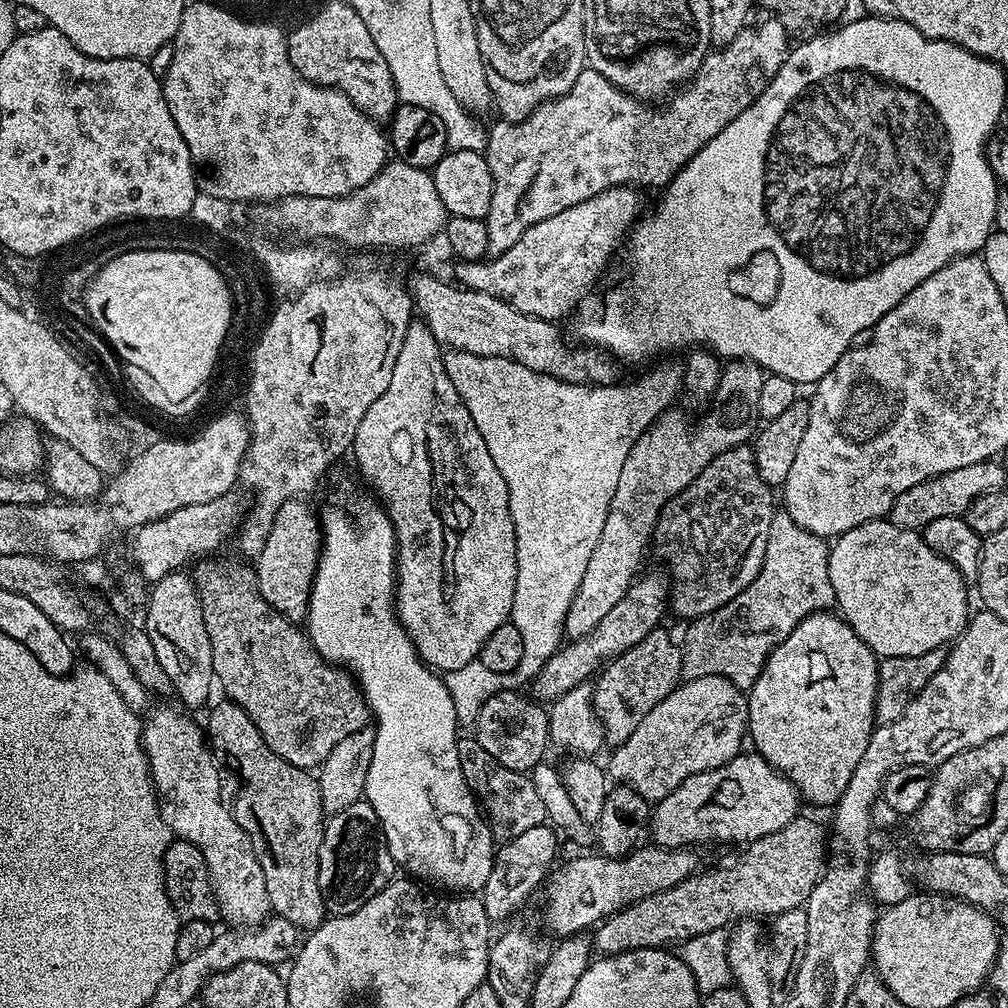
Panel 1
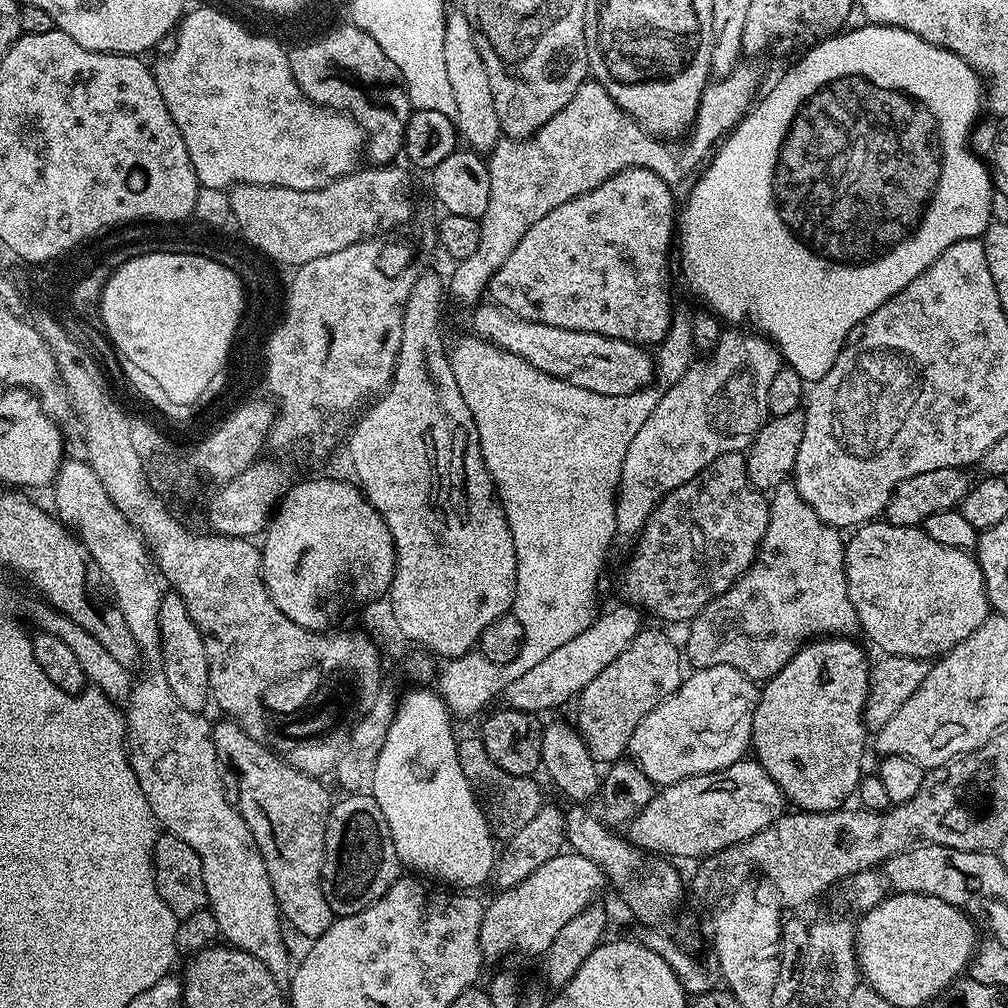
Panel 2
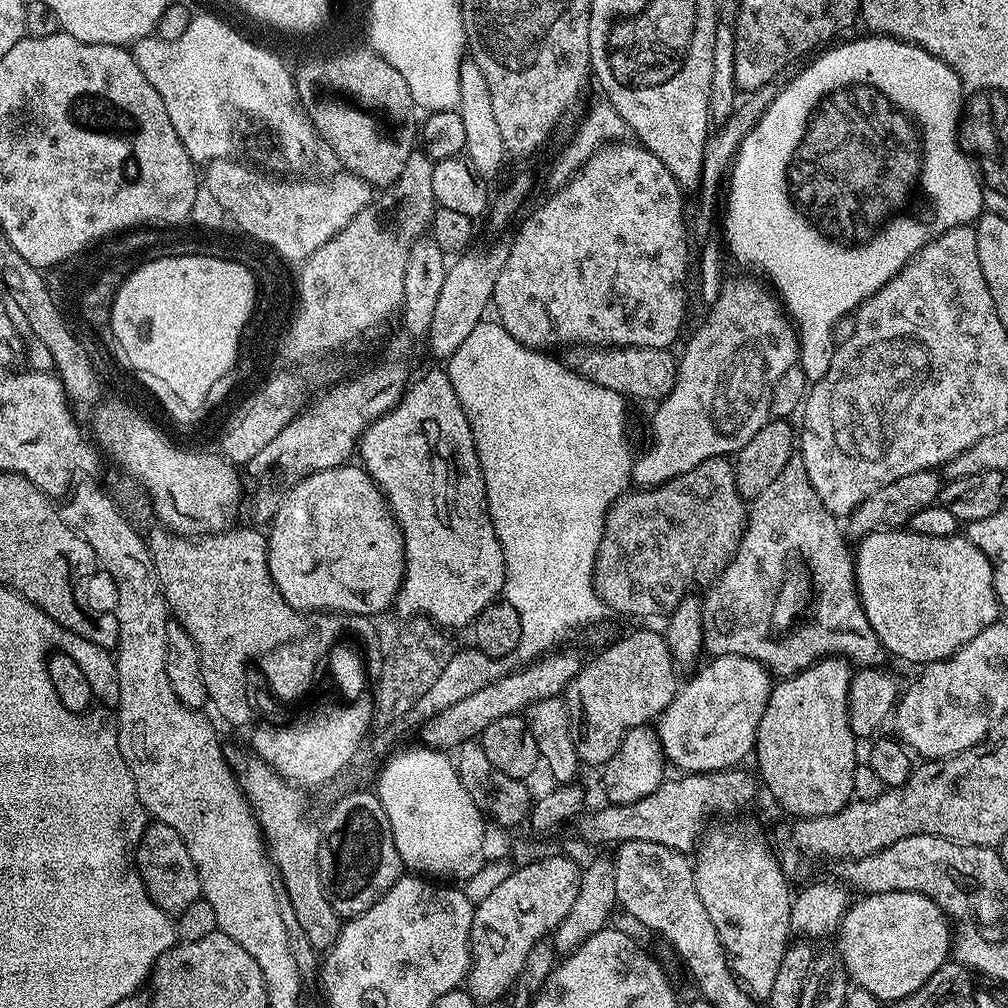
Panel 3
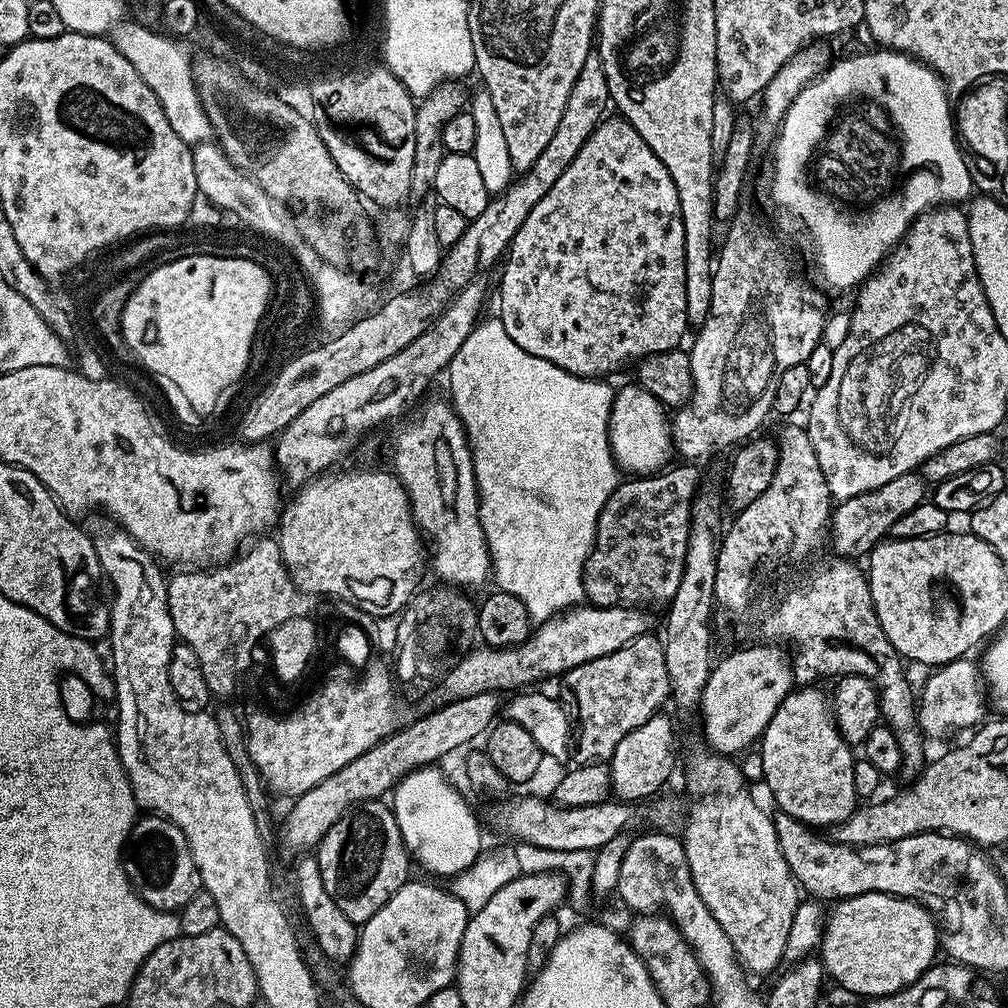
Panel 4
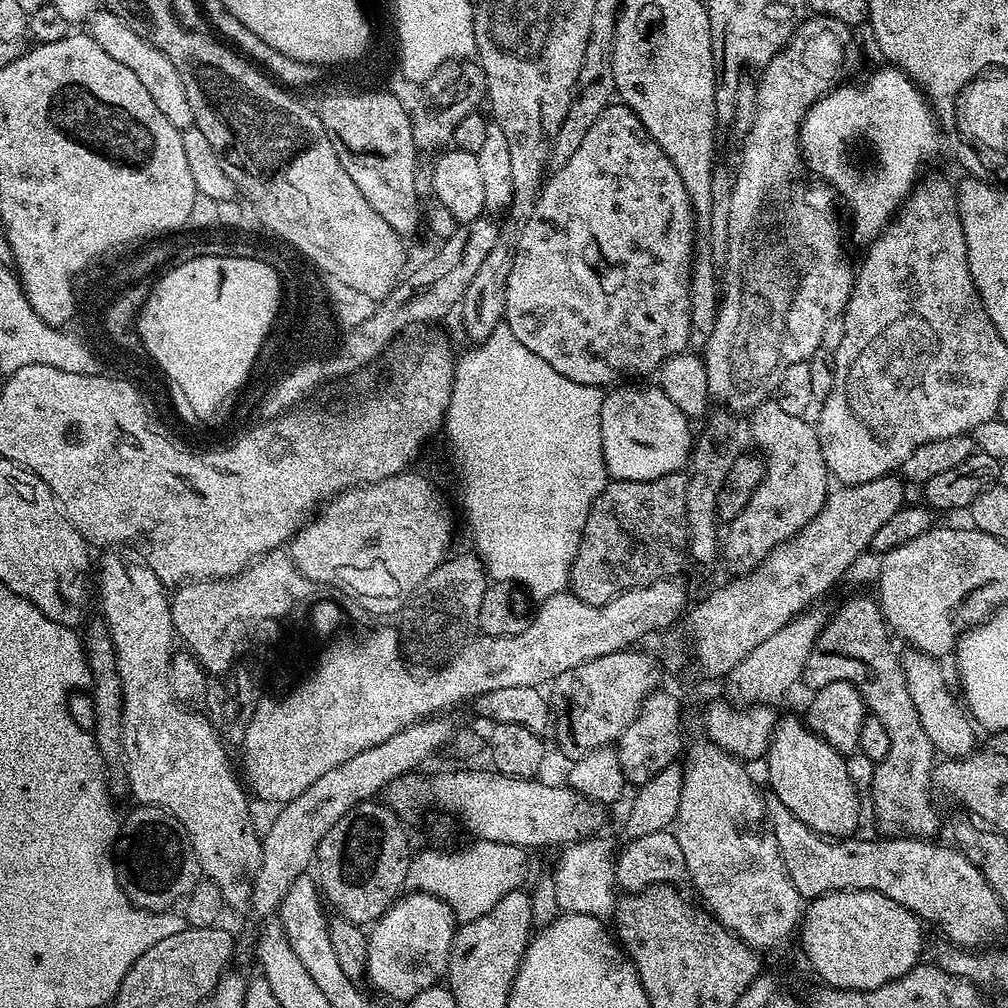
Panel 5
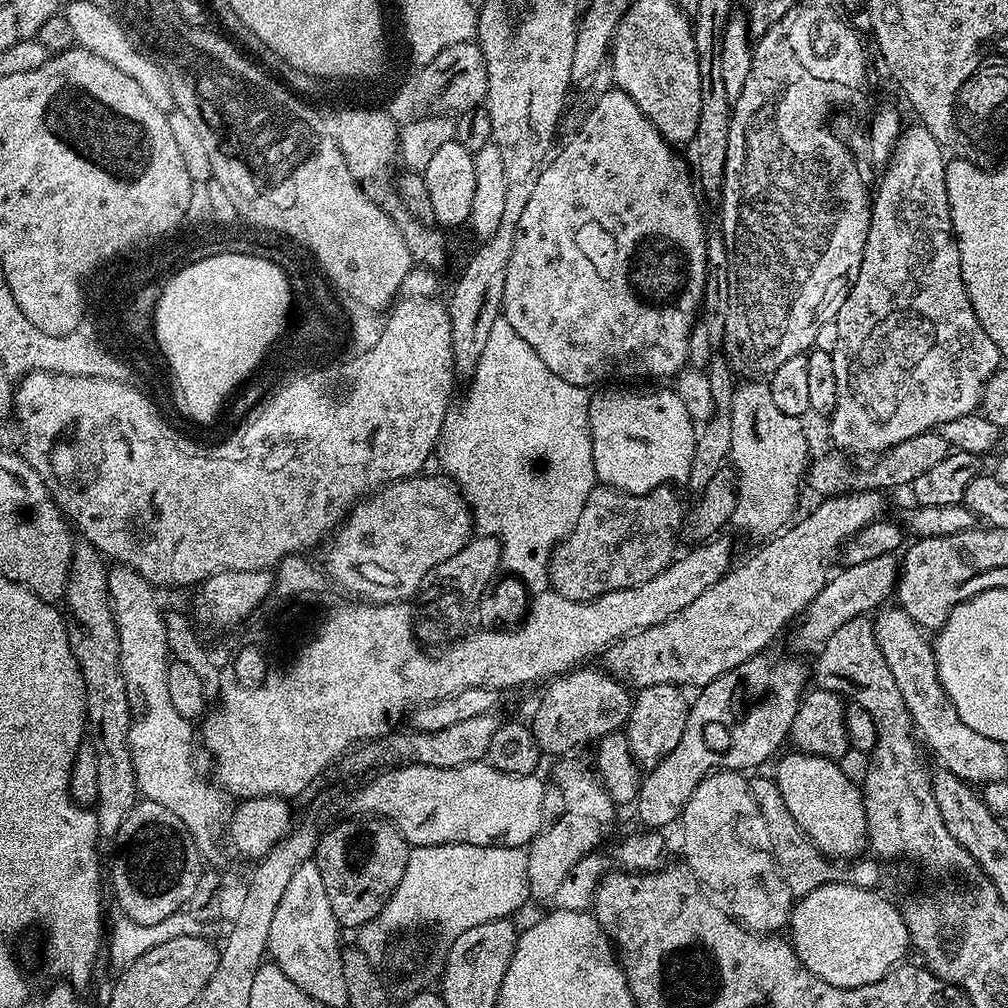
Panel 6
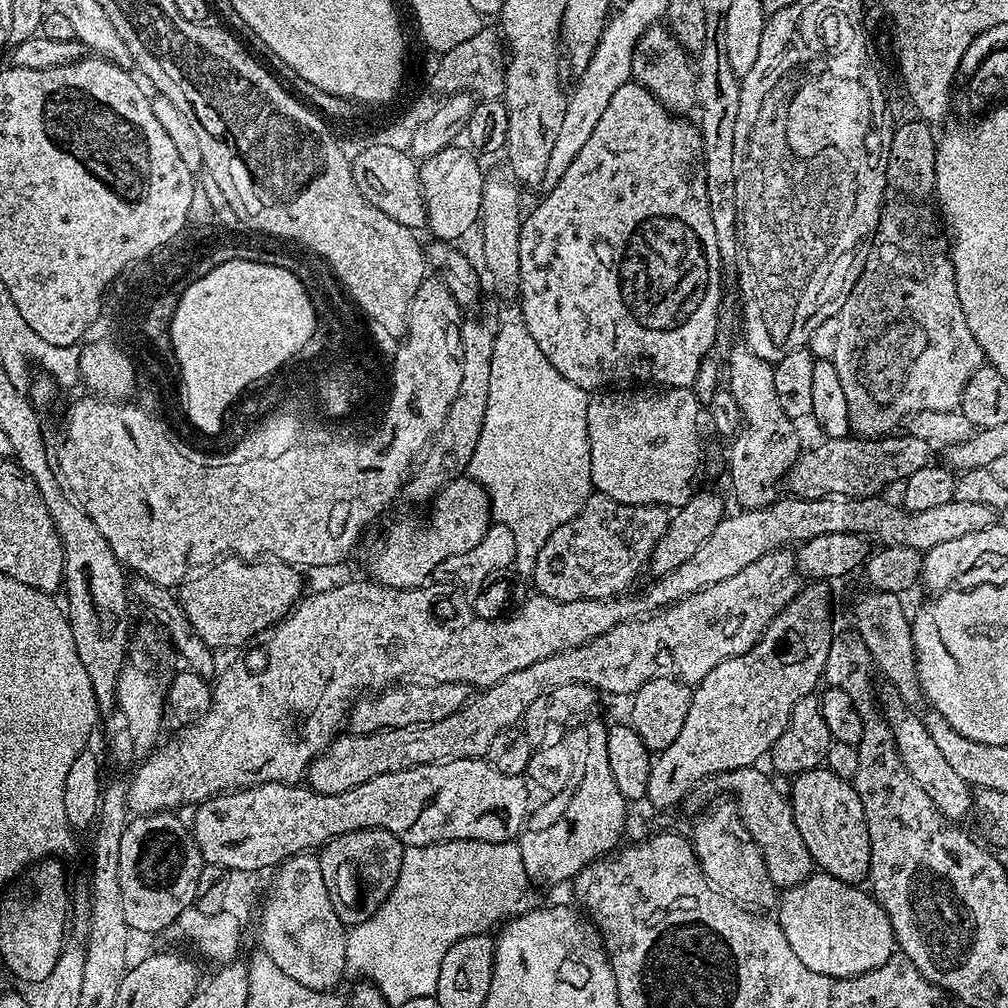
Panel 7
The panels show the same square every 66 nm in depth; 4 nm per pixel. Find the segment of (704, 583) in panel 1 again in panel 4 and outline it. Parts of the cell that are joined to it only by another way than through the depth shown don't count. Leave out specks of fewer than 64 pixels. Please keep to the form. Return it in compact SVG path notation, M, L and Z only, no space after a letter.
M680 462L677 468L672 467L665 467L655 474L644 474L639 478L625 479L614 490L614 494L610 494L610 498L598 518L596 542L592 545L592 552L588 555L584 563L584 594L593 605L602 608L612 608L616 604L625 606L649 606L648 604L661 603L660 605L663 605L665 602L674 598L674 590L678 590L679 583L682 581L684 563L686 562L688 531L691 528L691 506L701 485L699 485L700 472L696 469L697 465L695 463Z

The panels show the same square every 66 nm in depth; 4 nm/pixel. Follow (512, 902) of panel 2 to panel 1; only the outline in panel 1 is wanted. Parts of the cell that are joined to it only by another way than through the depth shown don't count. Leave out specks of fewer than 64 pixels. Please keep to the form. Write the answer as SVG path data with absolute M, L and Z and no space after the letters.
M638 846L619 860L593 854L580 856L561 868L559 865L546 881L547 931L557 932L557 937L563 938L595 929L600 921L608 919L612 913L628 907L629 904L636 904L647 896L670 890L697 871L695 851L692 848L644 847Z

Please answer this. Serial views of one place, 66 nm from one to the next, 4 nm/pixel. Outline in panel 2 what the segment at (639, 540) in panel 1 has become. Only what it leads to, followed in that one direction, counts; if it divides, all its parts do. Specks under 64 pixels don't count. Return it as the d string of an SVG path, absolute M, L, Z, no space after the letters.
M740 330L728 331L732 332L726 333L717 342L712 357L705 364L692 363L673 388L661 391L658 406L650 410L650 418L646 418L638 434L634 434L634 442L630 442L630 450L626 450L626 462L622 462L620 491L616 494L617 537L639 536L661 498L706 470L706 466L710 466L714 458L747 450L764 421L769 419L766 394L770 390L774 374L778 374L782 367L780 352L771 339L759 334L743 336Z

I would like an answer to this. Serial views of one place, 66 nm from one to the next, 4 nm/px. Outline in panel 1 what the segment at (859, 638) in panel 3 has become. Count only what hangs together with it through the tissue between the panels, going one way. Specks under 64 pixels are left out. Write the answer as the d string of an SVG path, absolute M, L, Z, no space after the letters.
M777 511L776 516L770 522L770 534L766 542L766 558L762 562L762 570L758 574L758 578L754 578L754 582L750 582L750 586L746 586L746 590L742 590L742 594L738 594L734 598L730 598L730 602L726 602L726 606L718 606L718 610L714 610L705 616L699 616L697 620L691 621L687 625L688 628L684 632L684 640L682 639L682 676L684 680L697 680L698 678L706 678L707 676L725 676L730 682L734 682L734 686L745 690L751 689L752 683L758 678L758 674L764 669L764 662L769 654L773 652L779 644L789 636L794 628L800 622L805 620L810 614L822 612L831 609L836 602L836 594L834 586L830 584L828 577L828 549L829 541L823 536L814 534L810 530L802 530L802 526L798 526L798 522L794 522L794 518L790 518L787 512Z

